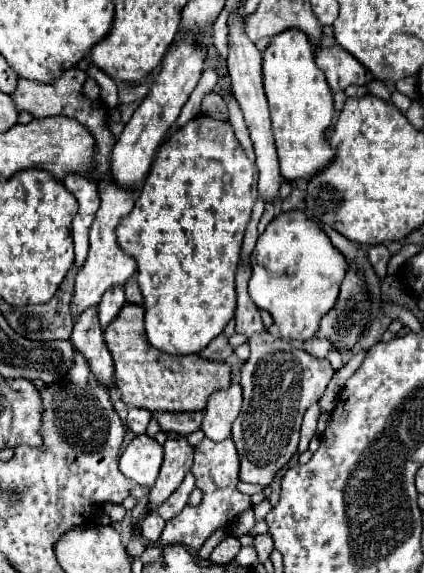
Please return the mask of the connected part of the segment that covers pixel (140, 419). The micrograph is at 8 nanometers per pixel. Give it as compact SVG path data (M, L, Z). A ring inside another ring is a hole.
M131 407L131 409L129 409L129 415L127 415L127 427L129 427L135 435L141 435L141 433L145 433L149 419L151 419L151 411L139 409L139 407Z

